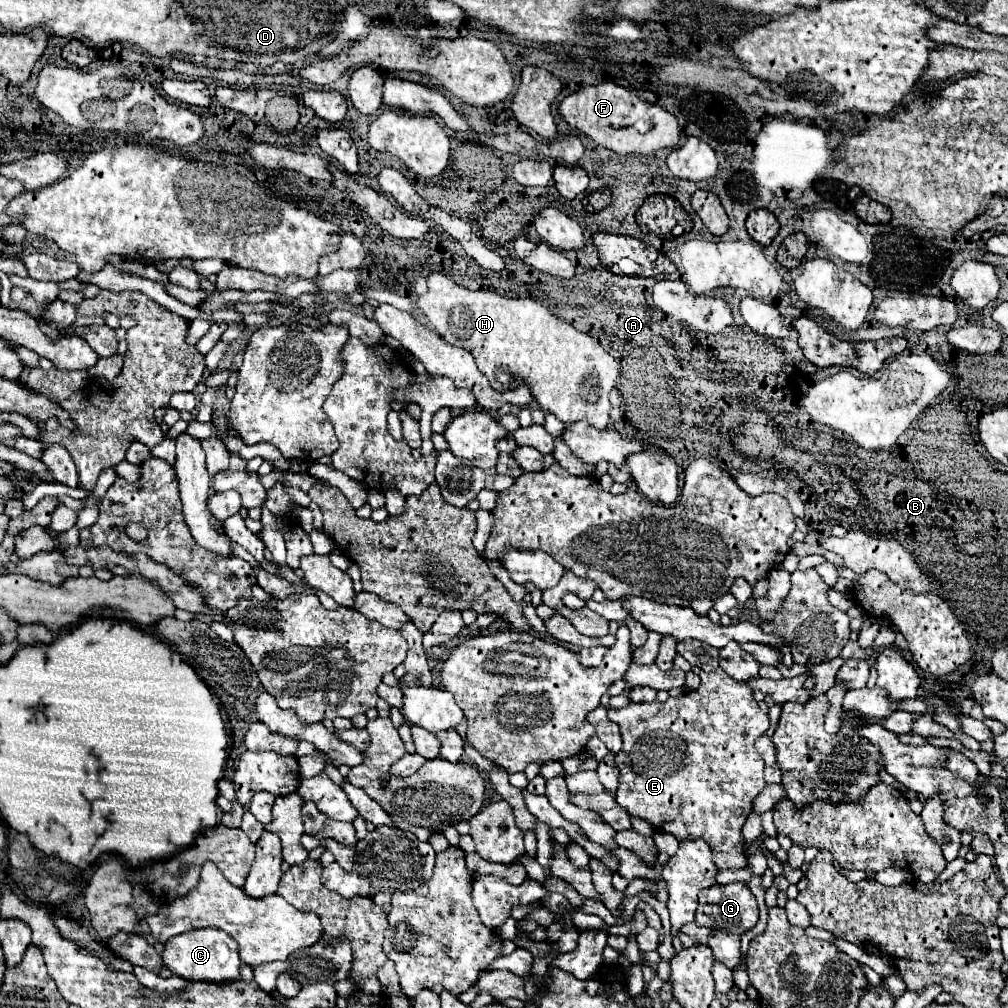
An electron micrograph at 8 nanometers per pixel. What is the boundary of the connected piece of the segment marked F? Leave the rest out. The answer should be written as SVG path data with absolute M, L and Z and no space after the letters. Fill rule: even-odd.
M604 82L598 86L584 86L578 92L566 96L558 104L558 112L572 128L578 128L588 138L592 138L596 144L630 156L630 154L650 154L662 148L674 148L680 142L680 130L676 118L666 112L658 104L650 104L644 98L624 90L622 86L616 86L612 82ZM638 118L646 118L648 126L646 132L640 132L634 124Z

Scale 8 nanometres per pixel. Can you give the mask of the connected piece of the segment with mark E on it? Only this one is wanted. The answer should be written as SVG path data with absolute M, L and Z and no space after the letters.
M724 670L700 672L700 688L684 692L680 698L666 702L630 702L626 708L610 708L608 718L618 724L622 736L622 750L614 762L620 770L620 784L616 802L632 816L650 822L656 830L668 832L682 840L704 840L714 856L712 862L718 870L746 868L746 850L742 826L752 812L752 800L766 786L764 760L754 748L758 736L768 730L768 714L760 710L752 696L752 688L736 682Z

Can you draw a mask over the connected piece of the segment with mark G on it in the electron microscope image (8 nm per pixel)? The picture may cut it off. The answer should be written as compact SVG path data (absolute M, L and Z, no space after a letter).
M744 882L706 888L698 896L698 904L696 922L714 926L720 932L744 934L758 922L756 898Z

